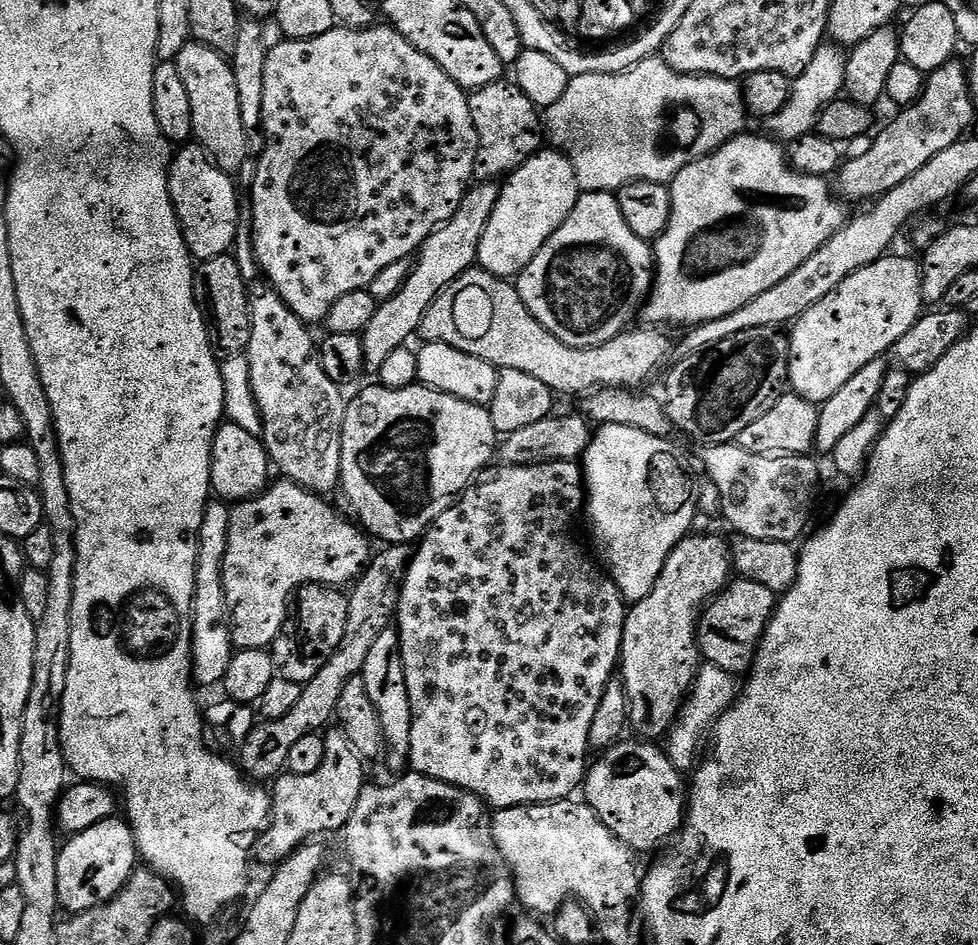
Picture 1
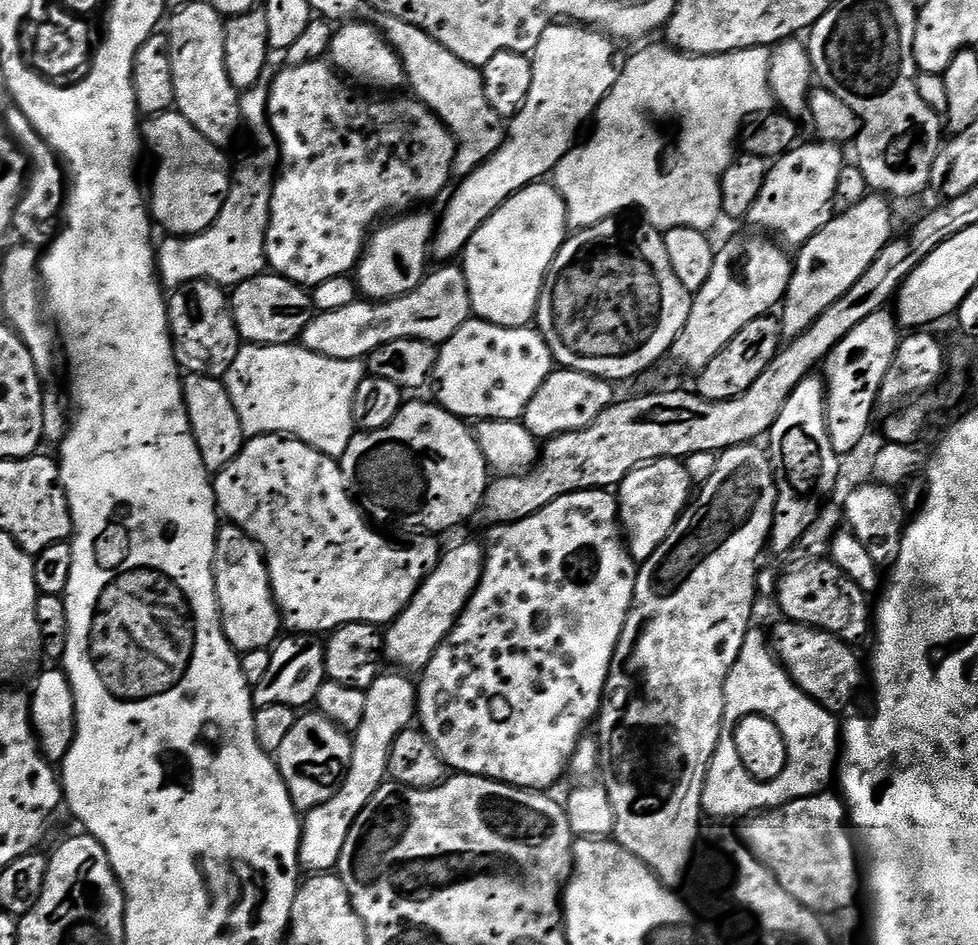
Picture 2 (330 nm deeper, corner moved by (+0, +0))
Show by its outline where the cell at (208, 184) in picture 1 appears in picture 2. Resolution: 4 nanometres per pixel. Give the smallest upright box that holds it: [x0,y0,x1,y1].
[142,110,234,237]

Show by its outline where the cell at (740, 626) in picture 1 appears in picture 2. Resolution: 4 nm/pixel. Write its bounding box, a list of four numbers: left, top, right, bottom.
[770,620,860,714]

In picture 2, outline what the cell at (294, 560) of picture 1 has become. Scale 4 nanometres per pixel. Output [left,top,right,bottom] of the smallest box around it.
[214,436,442,634]

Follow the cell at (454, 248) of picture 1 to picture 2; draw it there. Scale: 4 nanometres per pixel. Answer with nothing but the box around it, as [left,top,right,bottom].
[431,22,622,262]

